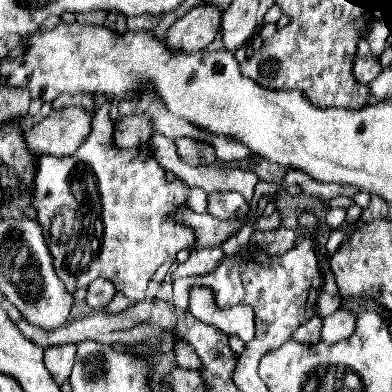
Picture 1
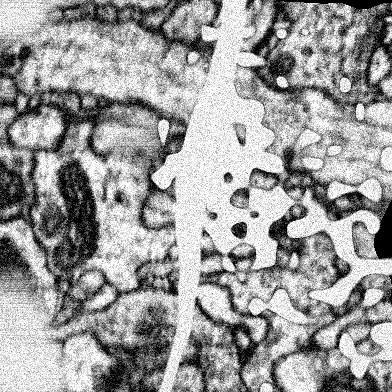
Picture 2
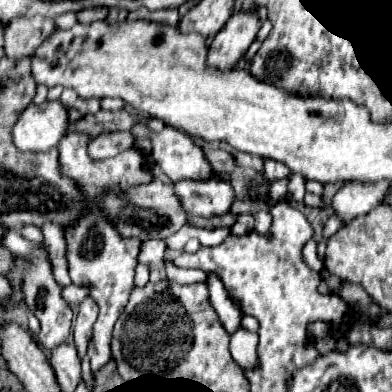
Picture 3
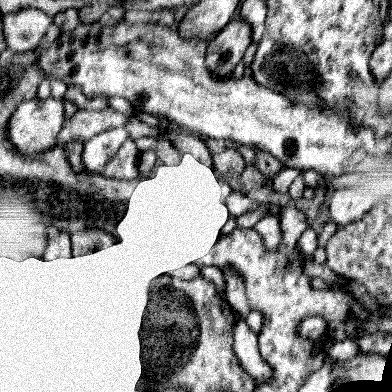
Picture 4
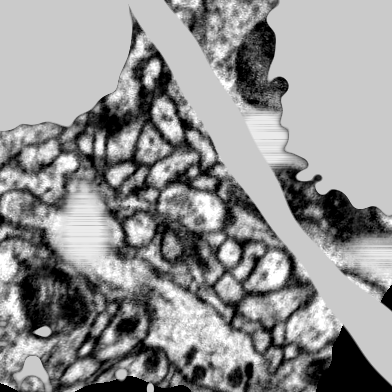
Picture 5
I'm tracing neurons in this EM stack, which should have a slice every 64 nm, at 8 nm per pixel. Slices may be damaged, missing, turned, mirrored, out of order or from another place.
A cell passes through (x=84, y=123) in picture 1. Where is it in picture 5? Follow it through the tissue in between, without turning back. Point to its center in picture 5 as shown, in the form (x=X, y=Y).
(x=322, y=319)

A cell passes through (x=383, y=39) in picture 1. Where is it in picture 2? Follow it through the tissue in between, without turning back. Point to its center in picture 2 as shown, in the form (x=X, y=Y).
(x=391, y=30)

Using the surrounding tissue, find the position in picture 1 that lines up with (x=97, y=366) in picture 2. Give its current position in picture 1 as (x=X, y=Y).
(x=107, y=369)

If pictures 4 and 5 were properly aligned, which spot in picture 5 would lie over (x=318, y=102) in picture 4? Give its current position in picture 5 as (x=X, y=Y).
(x=43, y=265)

